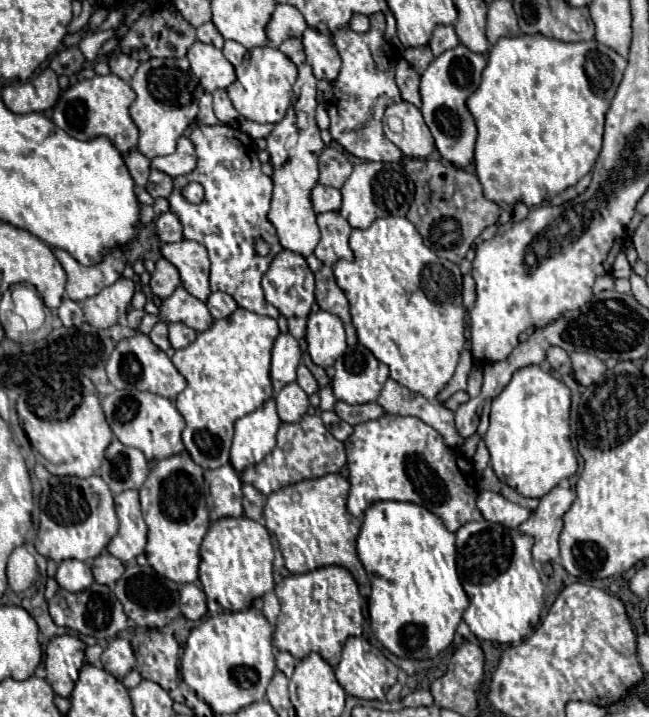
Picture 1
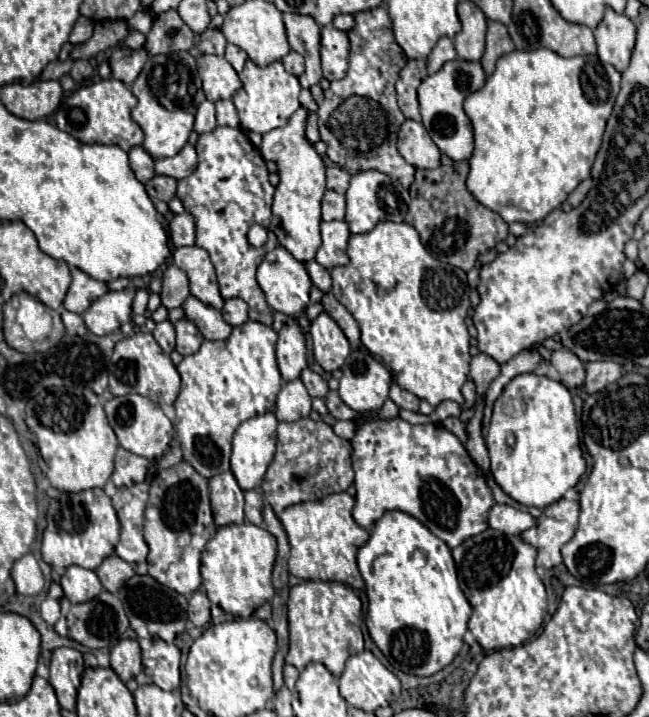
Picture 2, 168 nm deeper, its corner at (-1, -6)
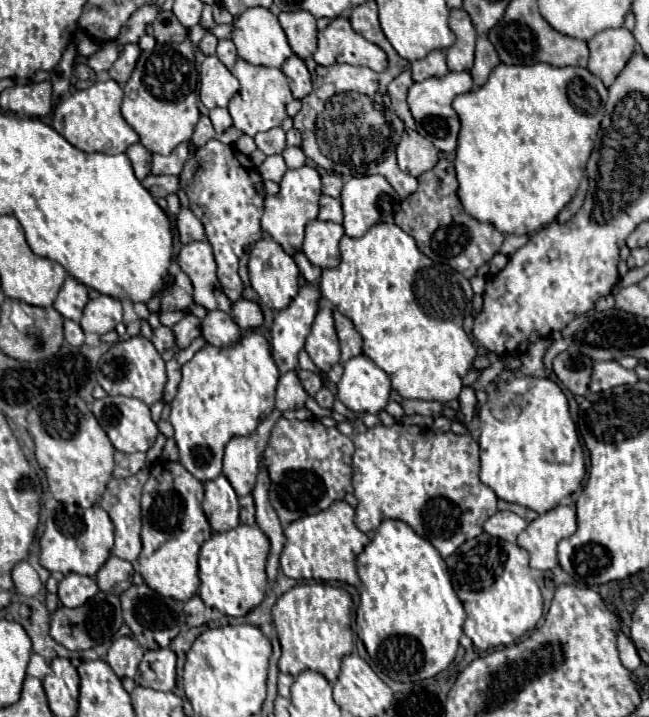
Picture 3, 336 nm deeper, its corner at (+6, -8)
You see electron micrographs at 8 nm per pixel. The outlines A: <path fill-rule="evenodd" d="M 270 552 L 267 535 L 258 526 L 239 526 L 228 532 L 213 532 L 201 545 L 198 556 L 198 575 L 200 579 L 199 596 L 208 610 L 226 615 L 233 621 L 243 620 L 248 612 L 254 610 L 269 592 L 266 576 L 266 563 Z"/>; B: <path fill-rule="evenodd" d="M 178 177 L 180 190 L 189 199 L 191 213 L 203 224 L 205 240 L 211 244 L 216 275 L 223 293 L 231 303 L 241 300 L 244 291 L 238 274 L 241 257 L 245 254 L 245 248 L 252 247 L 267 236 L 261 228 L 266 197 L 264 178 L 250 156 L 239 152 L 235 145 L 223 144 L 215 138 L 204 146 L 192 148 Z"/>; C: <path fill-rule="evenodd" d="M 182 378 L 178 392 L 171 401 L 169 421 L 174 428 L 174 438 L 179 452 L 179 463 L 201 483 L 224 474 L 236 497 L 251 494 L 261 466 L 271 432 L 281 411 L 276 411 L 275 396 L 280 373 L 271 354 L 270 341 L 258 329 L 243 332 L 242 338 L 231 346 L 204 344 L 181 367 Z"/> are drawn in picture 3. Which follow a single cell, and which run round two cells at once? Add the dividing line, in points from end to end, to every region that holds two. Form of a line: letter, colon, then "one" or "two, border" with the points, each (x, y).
A: one
B: one
C: two, border (274, 409), (252, 431), (245, 435), (235, 435), (225, 445), (221, 461), (222, 473)

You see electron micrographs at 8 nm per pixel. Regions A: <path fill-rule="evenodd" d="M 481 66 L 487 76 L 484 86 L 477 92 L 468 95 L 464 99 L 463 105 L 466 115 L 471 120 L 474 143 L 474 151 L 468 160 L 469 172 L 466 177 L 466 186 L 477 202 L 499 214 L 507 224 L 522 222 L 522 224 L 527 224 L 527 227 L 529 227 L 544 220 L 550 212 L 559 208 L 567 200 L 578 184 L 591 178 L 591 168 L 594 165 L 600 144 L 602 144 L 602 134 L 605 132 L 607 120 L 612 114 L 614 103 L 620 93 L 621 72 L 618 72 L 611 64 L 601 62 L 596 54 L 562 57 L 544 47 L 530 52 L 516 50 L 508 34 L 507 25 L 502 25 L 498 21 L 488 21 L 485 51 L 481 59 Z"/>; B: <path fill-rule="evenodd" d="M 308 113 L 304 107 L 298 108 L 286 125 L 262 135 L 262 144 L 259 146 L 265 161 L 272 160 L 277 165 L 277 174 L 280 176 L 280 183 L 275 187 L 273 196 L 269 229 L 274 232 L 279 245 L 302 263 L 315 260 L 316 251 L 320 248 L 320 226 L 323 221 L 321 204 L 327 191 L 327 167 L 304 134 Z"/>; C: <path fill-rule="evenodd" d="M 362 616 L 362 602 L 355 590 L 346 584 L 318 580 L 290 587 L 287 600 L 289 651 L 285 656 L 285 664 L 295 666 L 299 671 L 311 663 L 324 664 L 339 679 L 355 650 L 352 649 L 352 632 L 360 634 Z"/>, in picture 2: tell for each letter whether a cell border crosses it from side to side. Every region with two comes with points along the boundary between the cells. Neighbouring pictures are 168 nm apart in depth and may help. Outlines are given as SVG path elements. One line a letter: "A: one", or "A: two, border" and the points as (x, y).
A: two, border (515, 49), (504, 53), (495, 62), (493, 71), (487, 76)
B: one
C: one

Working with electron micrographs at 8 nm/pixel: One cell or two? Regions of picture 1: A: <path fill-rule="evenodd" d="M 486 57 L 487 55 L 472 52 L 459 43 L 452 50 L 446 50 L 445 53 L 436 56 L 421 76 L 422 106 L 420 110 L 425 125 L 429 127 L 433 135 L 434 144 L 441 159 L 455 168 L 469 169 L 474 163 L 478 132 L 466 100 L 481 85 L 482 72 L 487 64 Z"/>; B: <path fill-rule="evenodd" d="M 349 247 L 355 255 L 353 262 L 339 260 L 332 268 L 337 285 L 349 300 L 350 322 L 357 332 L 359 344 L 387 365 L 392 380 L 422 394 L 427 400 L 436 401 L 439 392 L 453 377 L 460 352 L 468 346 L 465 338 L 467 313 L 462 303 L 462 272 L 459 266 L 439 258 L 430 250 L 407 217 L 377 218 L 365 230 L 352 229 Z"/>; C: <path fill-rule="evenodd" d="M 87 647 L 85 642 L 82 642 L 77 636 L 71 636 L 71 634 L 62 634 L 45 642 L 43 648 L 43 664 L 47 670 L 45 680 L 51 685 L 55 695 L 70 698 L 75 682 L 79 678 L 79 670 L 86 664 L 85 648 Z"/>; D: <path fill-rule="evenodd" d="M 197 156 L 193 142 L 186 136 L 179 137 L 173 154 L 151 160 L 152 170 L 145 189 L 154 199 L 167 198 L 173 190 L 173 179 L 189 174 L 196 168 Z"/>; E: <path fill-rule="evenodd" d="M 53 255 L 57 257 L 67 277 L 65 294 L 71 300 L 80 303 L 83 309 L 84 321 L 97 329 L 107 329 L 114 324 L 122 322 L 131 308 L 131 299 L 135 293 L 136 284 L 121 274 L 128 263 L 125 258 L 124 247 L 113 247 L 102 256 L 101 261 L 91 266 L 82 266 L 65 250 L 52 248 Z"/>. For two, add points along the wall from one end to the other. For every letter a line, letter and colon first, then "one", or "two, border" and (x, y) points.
A: one
B: one
C: one
D: two, border (152, 168), (160, 169), (173, 178)
E: two, border (121, 277), (100, 289), (79, 302)

